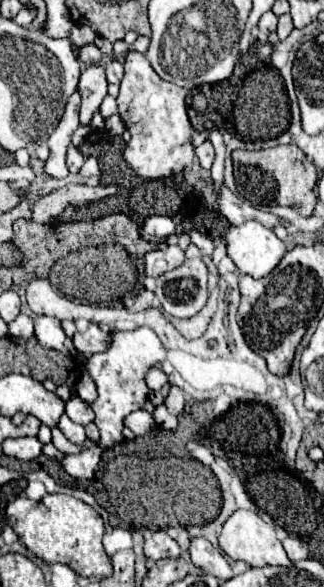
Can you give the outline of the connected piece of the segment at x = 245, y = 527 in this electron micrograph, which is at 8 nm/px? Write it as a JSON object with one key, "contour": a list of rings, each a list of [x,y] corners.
{"contour":[[[237,509],[223,525],[223,531],[219,535],[219,547],[225,551],[231,559],[241,559],[251,567],[265,567],[265,565],[285,565],[289,567],[291,561],[281,545],[281,541],[275,535],[275,527],[271,523],[265,523],[257,513]]]}

